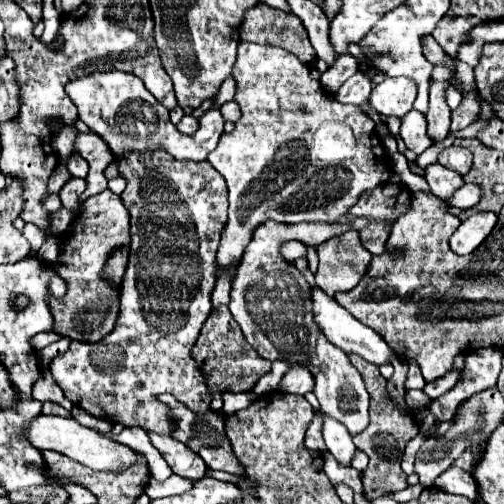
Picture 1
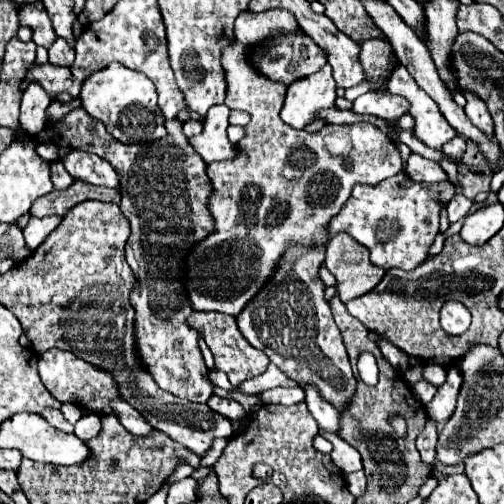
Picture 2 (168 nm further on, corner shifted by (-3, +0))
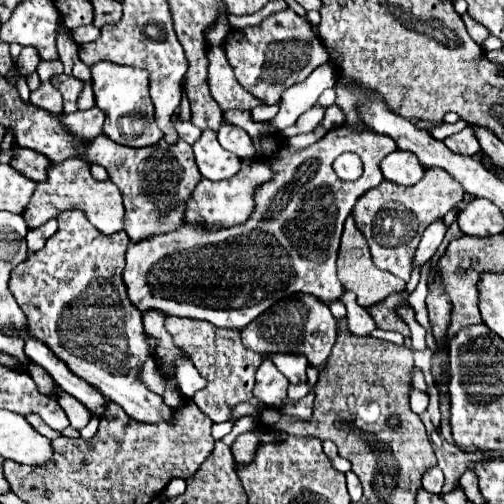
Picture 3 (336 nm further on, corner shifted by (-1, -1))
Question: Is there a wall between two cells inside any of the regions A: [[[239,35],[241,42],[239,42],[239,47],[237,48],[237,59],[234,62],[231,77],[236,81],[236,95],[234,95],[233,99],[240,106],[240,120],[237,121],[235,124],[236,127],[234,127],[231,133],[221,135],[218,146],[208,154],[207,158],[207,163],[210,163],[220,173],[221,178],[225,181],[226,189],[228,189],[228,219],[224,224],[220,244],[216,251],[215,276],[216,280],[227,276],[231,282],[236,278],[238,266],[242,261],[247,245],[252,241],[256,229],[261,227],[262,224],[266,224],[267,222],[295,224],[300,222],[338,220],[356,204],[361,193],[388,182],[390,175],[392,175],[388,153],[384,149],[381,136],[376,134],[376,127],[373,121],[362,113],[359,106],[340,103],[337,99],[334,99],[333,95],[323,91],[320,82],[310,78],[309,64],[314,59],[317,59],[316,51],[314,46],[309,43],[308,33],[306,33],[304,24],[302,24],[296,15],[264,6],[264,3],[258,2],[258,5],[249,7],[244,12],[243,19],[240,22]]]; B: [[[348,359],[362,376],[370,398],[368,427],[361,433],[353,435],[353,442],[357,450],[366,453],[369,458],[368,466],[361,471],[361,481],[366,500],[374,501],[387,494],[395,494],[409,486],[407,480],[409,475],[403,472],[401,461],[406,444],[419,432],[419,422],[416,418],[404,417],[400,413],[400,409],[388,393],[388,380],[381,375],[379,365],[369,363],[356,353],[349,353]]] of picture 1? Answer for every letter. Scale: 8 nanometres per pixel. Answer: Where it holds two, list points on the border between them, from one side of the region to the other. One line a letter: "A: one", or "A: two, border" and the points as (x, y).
A: two, border (241, 41), (279, 46), (291, 52), (308, 65)
B: one

